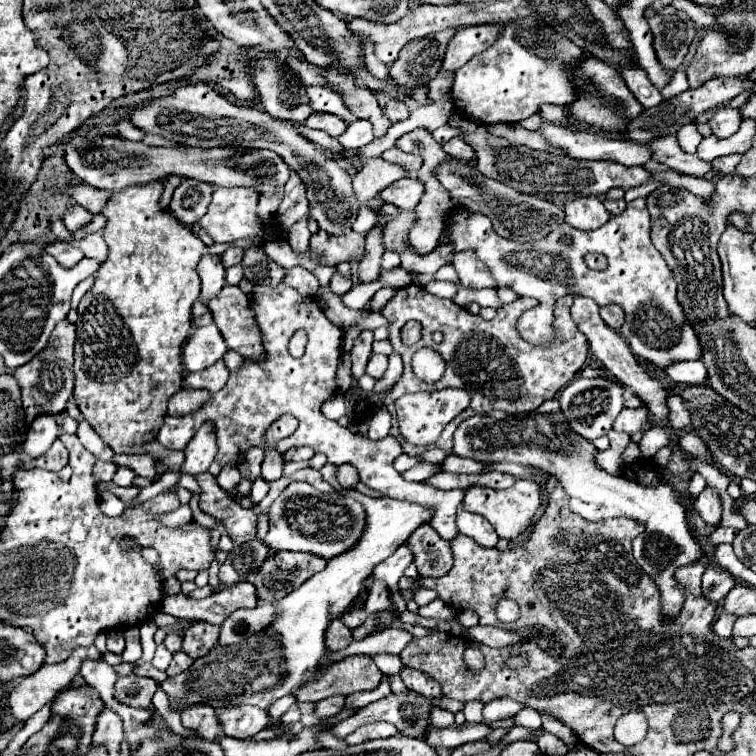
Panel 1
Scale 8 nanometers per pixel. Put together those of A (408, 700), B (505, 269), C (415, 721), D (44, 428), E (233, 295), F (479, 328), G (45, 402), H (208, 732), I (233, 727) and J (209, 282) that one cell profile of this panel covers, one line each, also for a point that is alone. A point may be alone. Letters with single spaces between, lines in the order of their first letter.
A C
B
D
E
F
G
H
I
J

